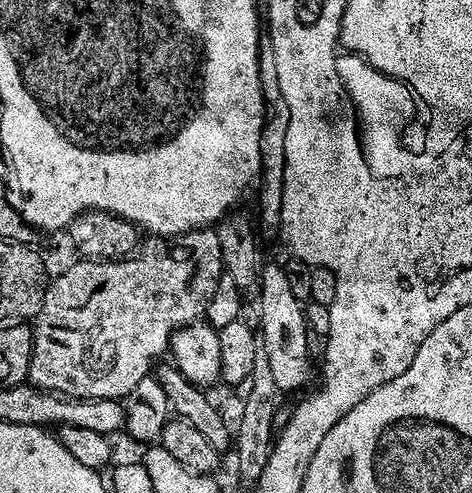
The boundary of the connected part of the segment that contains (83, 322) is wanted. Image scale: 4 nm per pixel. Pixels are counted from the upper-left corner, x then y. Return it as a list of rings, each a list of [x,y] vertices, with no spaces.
[[[202,229],[188,231],[185,235],[176,237],[153,237],[142,246],[140,252],[128,259],[120,261],[82,261],[70,271],[56,276],[48,284],[41,313],[35,320],[33,332],[33,356],[29,366],[28,382],[38,387],[40,391],[51,391],[55,395],[64,395],[66,399],[115,399],[123,401],[139,385],[139,381],[150,378],[155,368],[162,362],[164,355],[168,356],[174,335],[189,327],[192,323],[204,320],[209,310],[211,297],[215,297],[215,289],[219,289],[221,276],[225,274],[223,249],[219,245],[216,230]]]

